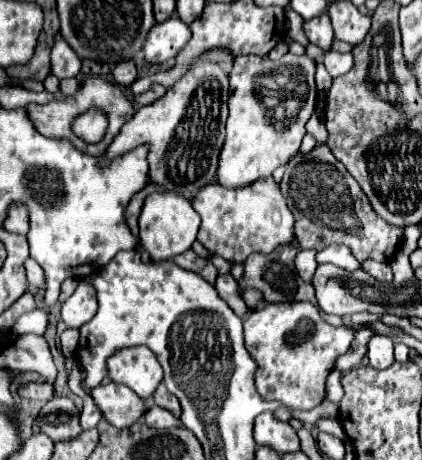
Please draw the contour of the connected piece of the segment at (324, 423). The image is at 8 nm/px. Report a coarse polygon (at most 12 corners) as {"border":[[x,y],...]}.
{"border":[[320,418],[320,432],[348,440],[340,420]]}

